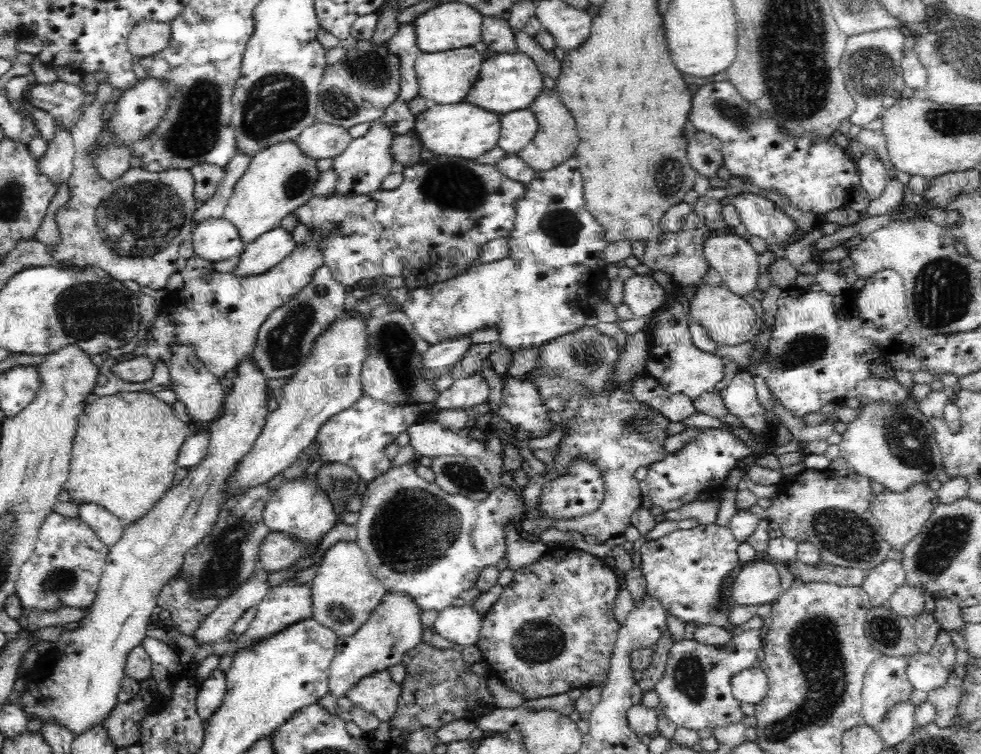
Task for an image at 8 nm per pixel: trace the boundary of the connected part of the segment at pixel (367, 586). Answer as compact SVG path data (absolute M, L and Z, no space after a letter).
M338 542L323 555L314 579L312 591L312 617L331 628L338 636L353 635L369 618L375 606L387 593L381 582L371 573L367 556L355 542Z

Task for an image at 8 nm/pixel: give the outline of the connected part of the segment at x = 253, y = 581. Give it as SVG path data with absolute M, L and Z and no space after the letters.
M257 566L253 578L248 579L244 584L235 588L230 596L227 596L221 601L212 614L208 614L208 617L202 620L202 624L196 628L196 632L194 632L194 636L192 636L194 637L194 641L201 645L202 643L208 644L224 640L224 637L230 632L234 622L236 622L246 610L256 608L257 604L262 602L262 598L268 594L268 590L271 588L270 584L268 584L268 576L270 576L270 572L266 571L266 569L260 569L260 567Z

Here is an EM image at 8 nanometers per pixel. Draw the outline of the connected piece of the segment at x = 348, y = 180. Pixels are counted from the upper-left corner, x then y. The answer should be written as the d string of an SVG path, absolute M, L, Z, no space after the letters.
M382 119L372 121L367 133L352 139L344 152L333 158L331 169L337 172L333 192L340 197L364 197L381 190L382 181L394 171L394 159L390 153L394 139L392 131Z

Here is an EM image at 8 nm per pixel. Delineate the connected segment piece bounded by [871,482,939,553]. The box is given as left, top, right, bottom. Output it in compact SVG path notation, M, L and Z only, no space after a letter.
M920 482L900 494L884 489L877 494L876 502L873 502L871 511L879 521L886 543L892 549L902 553L905 547L923 530L934 506L938 503L937 492L930 488L928 483Z

